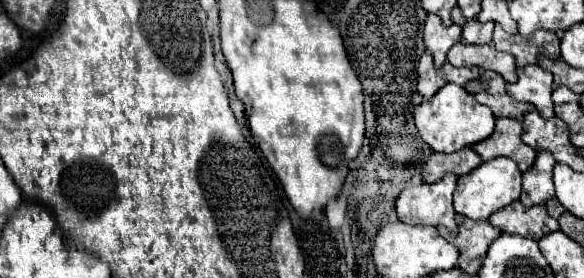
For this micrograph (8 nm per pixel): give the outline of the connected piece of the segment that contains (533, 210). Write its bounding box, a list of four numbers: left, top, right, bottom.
[487,200,559,240]

